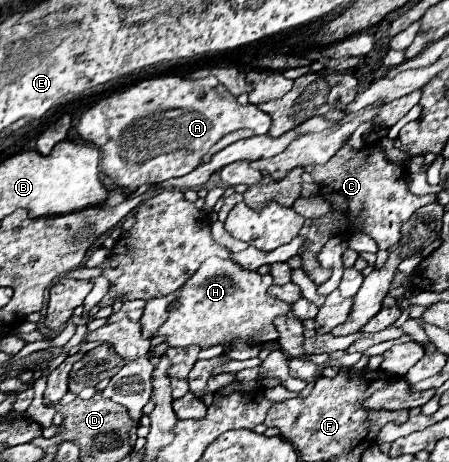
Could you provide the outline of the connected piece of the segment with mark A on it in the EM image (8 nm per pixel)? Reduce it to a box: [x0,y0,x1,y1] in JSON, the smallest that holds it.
[76,76,272,192]

